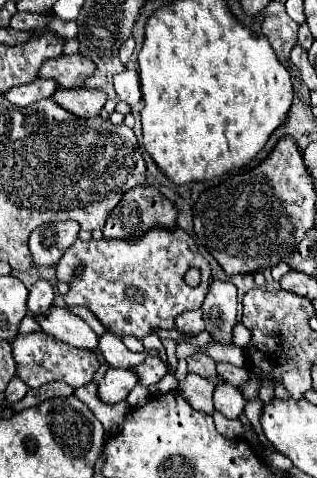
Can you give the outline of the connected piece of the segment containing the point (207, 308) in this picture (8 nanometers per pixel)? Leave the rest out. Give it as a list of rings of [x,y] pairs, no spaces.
[[[213,281],[201,309],[203,309],[205,331],[213,337],[213,343],[233,345],[233,327],[237,325],[237,287],[229,281]]]

